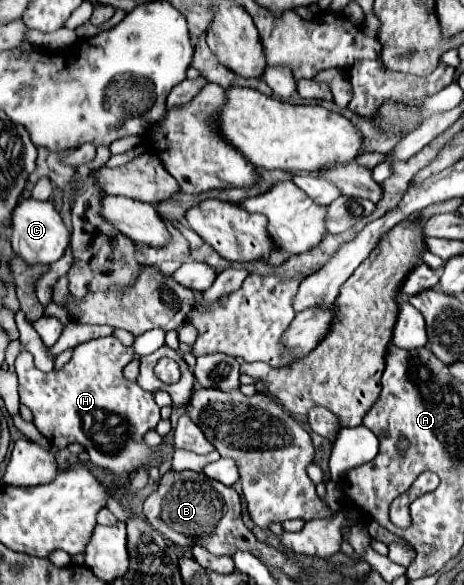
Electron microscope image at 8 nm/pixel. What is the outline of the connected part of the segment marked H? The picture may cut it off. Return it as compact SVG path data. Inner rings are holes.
M114 336L90 340L84 344L78 344L74 348L74 354L70 362L66 362L60 370L52 372L40 372L34 366L34 358L28 350L22 350L16 358L16 374L20 382L20 402L26 404L32 410L34 426L50 440L50 444L56 450L66 448L70 442L78 442L86 446L86 452L90 454L92 464L102 466L104 470L112 472L116 476L116 488L122 488L124 482L130 478L132 472L140 468L158 466L158 448L152 448L144 442L144 434L148 430L154 430L160 422L160 408L152 398L152 392L146 392L138 386L138 382L130 382L122 374L122 366L126 366L134 358L134 350L126 348L122 342L118 342Z

